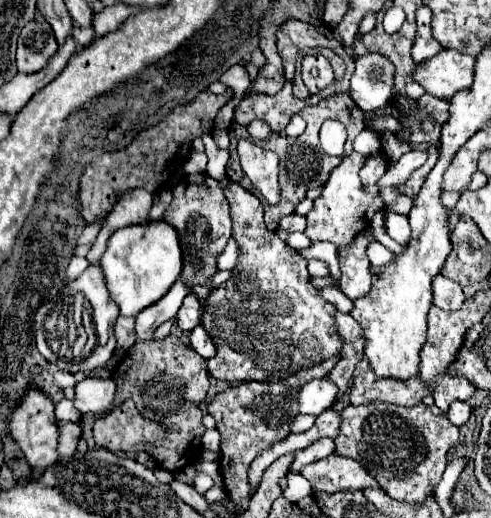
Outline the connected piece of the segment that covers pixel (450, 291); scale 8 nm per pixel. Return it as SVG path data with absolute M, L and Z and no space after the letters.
M445 276L433 278L433 304L441 310L459 310L465 302L463 290L459 290L459 284L455 280Z

